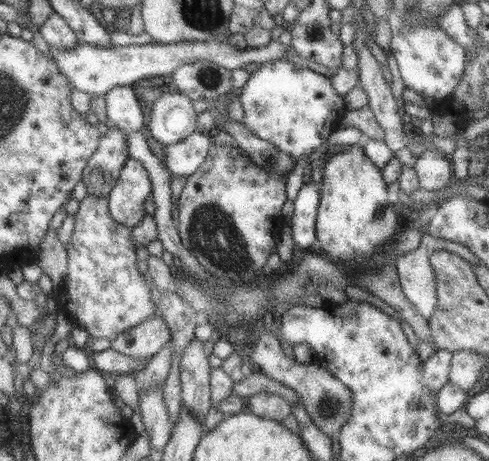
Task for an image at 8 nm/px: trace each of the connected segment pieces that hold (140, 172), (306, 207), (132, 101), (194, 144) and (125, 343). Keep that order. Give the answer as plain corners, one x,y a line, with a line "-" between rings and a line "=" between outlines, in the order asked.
129,157
124,163
119,181
110,195
110,213
116,222
135,228
147,215
144,203
151,199
152,181
143,163
=
312,182
303,184
301,187
294,201
293,217
287,223
292,228
295,244
300,248
314,248
319,242
316,234
316,221
320,204
320,185
=
116,86
104,97
107,102
107,118
114,122
116,129
130,134
144,128
148,112
142,112
142,106
130,86
=
198,130
183,141
163,145
163,163
172,177
189,177
205,161
211,147
212,135
=
155,314
143,324
128,329
111,341
111,348
132,358
154,356
172,337
167,322

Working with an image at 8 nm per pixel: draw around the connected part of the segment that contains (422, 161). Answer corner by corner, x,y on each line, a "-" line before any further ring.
436,148
431,151
425,150
420,158
417,158
417,163
414,166
417,172
422,189
427,191
443,191
446,189
454,180
453,166
450,160
447,160
445,153

